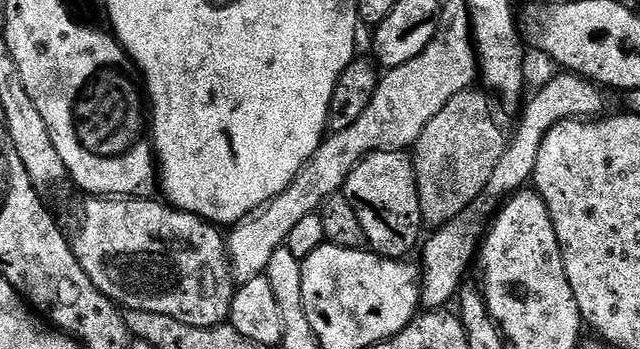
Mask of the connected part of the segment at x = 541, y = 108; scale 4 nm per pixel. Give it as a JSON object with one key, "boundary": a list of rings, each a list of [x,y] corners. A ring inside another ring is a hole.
{"boundary":[[[557,73],[530,100],[526,103],[526,108],[522,111],[522,120],[518,123],[518,128],[512,131],[509,136],[506,152],[504,157],[500,157],[500,161],[496,165],[496,169],[492,173],[490,183],[486,187],[483,194],[477,195],[472,200],[469,207],[466,207],[452,221],[443,223],[441,227],[433,232],[434,235],[430,240],[427,238],[421,244],[422,263],[420,262],[420,303],[426,309],[442,309],[447,306],[446,302],[453,300],[457,296],[460,288],[467,282],[466,270],[470,267],[470,262],[475,262],[476,256],[479,254],[482,240],[485,239],[487,230],[494,218],[500,210],[500,204],[507,197],[523,190],[533,180],[534,170],[536,169],[536,157],[540,157],[540,145],[544,141],[544,137],[554,126],[565,119],[585,119],[587,121],[601,116],[602,111],[606,107],[606,99],[603,88],[598,84],[590,82],[589,79],[582,78],[581,75],[573,73]]]}

